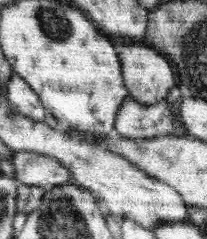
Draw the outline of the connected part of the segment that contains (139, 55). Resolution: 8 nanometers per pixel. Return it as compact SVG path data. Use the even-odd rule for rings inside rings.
M120 40L116 42L128 96L146 106L165 100L170 89L177 84L173 67L167 58L152 50L154 48L124 46Z

